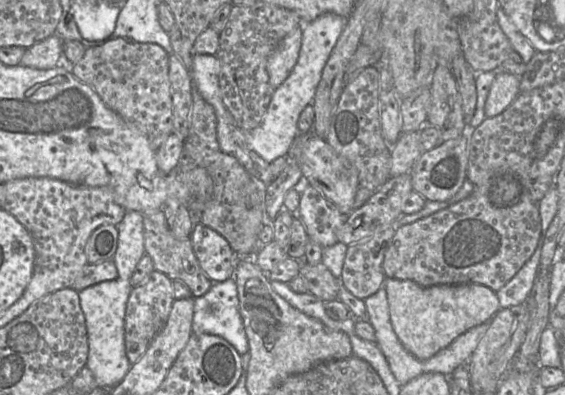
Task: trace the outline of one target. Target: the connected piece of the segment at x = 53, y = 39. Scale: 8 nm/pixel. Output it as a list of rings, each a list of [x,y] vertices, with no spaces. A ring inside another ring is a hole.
[[[55,33],[25,49],[20,65],[41,70],[51,69],[56,66],[62,51],[63,43]]]

